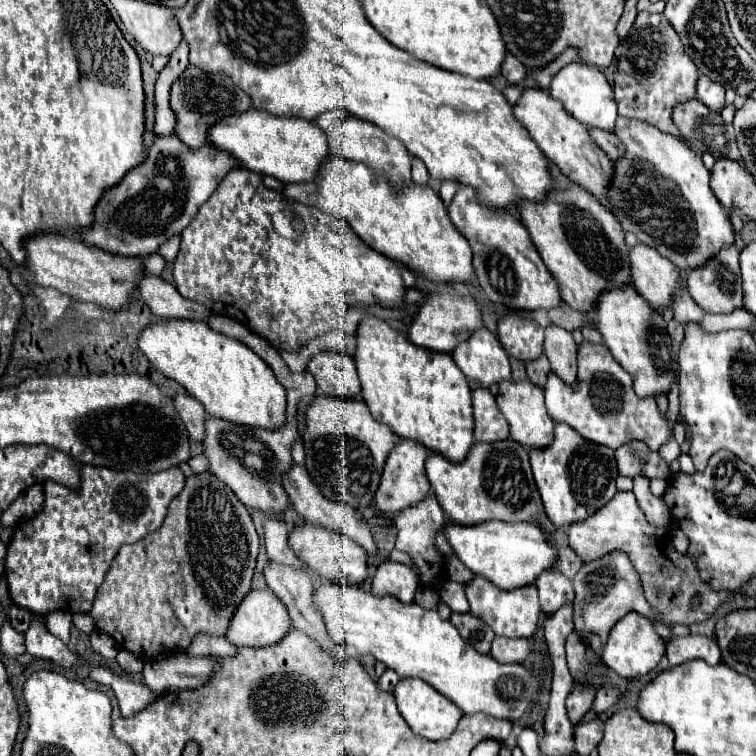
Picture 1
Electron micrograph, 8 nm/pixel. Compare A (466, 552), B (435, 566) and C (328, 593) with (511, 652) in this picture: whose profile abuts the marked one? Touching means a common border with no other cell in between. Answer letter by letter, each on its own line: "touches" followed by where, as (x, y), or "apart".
A: apart
B: apart
C: touches (502, 662)

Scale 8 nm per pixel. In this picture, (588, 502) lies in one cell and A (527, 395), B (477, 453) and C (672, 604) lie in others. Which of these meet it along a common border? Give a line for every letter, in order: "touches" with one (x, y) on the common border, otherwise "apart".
A: touches (549, 443)
B: touches (539, 491)
C: touches (594, 512)

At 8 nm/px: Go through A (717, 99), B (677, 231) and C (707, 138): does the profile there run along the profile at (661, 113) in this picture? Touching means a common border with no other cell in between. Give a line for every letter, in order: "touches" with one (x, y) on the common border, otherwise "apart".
A: touches (694, 86)
B: touches (652, 125)
C: touches (671, 116)

